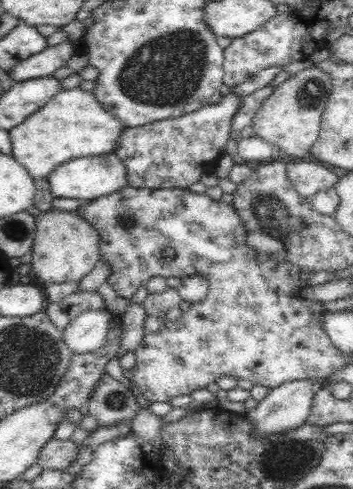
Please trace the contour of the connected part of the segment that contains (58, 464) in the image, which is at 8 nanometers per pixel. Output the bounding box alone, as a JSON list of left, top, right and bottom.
[37,437,77,471]

